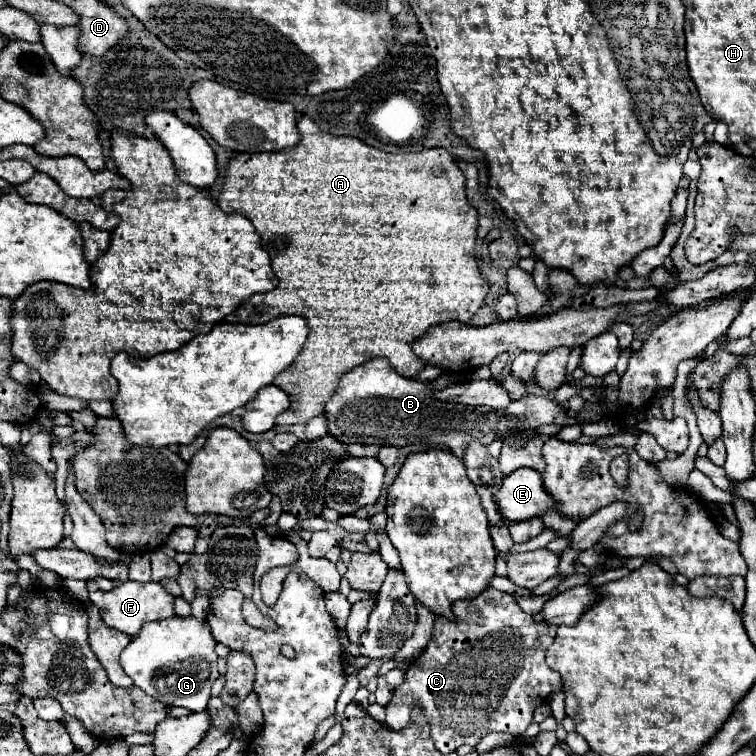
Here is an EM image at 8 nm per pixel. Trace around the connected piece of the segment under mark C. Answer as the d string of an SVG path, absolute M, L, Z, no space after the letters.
M485 589L469 601L453 603L453 619L437 617L433 637L423 653L409 665L405 681L393 691L387 703L385 725L391 731L401 731L409 725L411 703L419 701L431 723L431 739L441 753L451 753L461 745L477 745L481 737L493 731L523 735L533 721L533 711L547 701L549 695L561 691L561 675L547 667L545 651L555 639L555 625L535 623L535 619L521 611L515 597L497 589Z

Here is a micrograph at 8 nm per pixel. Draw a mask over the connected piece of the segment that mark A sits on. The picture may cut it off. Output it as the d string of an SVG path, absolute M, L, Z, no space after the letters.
M307 115L297 121L297 129L301 133L301 141L293 149L281 149L273 153L239 153L233 159L229 159L225 169L225 181L221 185L221 195L217 197L217 205L225 213L239 213L247 217L261 237L261 247L271 257L271 267L275 277L279 279L279 285L265 295L251 295L245 299L231 315L225 317L227 323L243 323L243 325L263 325L271 319L277 319L281 315L299 315L307 321L311 329L311 337L307 337L303 351L295 357L293 365L287 367L283 373L279 373L273 381L275 387L283 389L291 397L291 407L283 411L275 425L295 425L295 423L307 423L309 419L323 413L323 407L327 399L335 393L335 387L345 371L351 371L353 367L365 363L367 359L385 357L391 367L403 375L413 377L423 369L423 363L411 355L411 343L427 331L427 327L443 321L461 321L469 323L475 311L483 305L485 295L489 293L487 281L483 281L479 273L479 265L473 257L473 247L477 243L477 211L467 203L465 199L465 177L451 159L451 153L447 149L425 149L425 151L407 151L407 153L385 153L375 147L365 145L363 141L355 137L335 137L325 131L321 131Z

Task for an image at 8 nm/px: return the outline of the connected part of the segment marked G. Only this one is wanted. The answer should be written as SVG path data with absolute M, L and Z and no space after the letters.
M171 617L167 621L145 623L143 629L123 649L119 663L133 679L133 685L169 707L185 707L199 713L207 707L211 687L219 677L215 639L205 621L195 617Z

